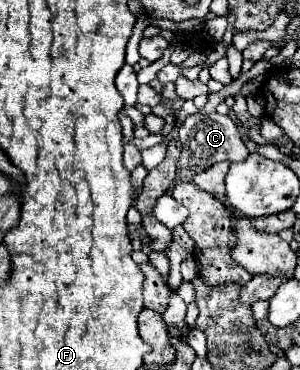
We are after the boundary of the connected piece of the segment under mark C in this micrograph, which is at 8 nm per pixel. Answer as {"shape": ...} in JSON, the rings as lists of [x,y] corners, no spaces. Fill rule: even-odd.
{"shape":[[[219,113],[189,115],[179,127],[179,141],[183,143],[183,151],[181,151],[181,157],[177,163],[177,173],[185,181],[191,181],[197,173],[209,169],[215,163],[221,163],[221,161],[241,163],[249,155],[243,139],[239,135],[239,127],[233,123],[231,117],[219,115]]]}

